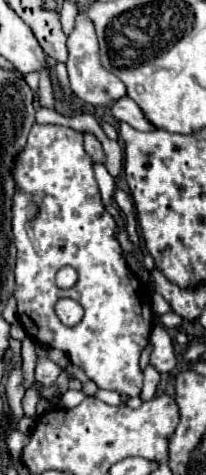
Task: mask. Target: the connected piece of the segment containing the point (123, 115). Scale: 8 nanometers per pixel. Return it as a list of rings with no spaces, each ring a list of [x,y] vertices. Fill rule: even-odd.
[[[128,96],[116,100],[110,110],[112,110],[112,114],[114,114],[120,122],[126,122],[126,124],[130,124],[130,126],[136,128],[136,130],[142,130],[142,132],[156,130],[154,124],[150,124],[150,120],[146,120],[146,116],[144,116],[144,112],[138,108],[138,104],[136,104],[134,100],[130,100]]]

